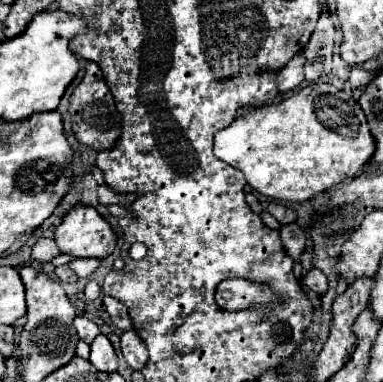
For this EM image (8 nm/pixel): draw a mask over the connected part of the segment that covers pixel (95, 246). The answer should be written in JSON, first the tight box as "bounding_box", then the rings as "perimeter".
{"bounding_box":[55,205,117,259],"perimeter":[[[75,205],[57,225],[55,243],[69,257],[101,259],[113,253],[117,237],[93,207]]]}

